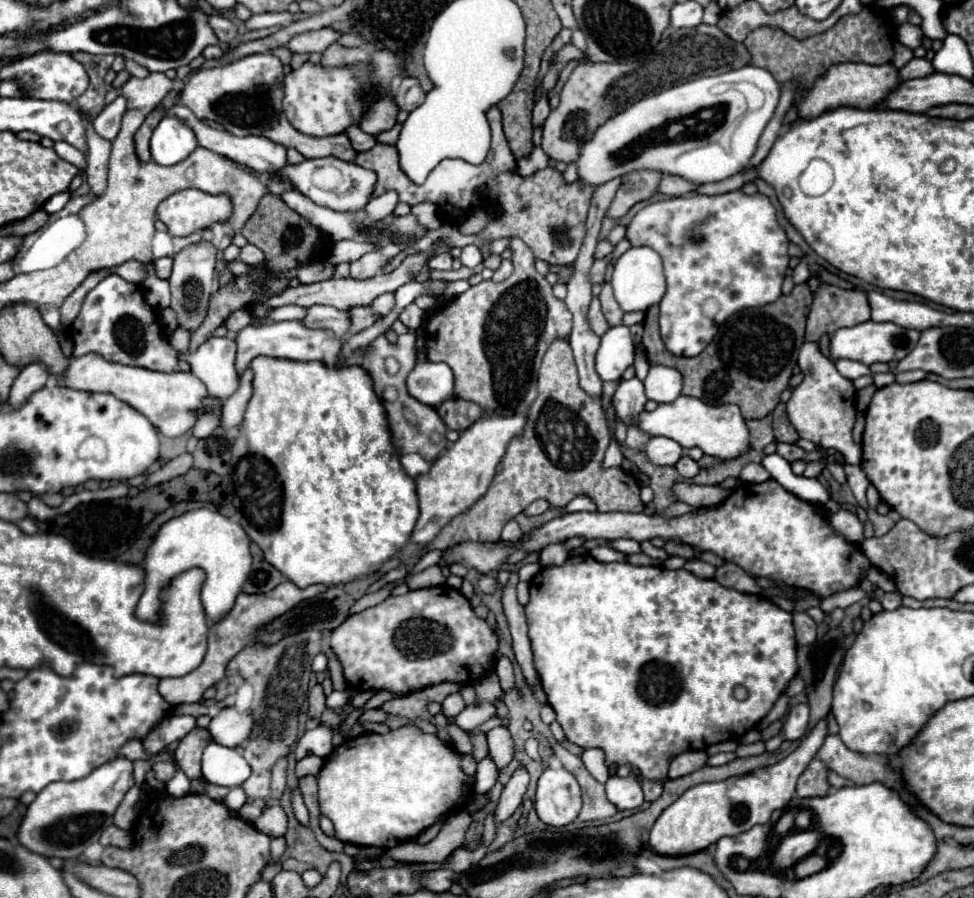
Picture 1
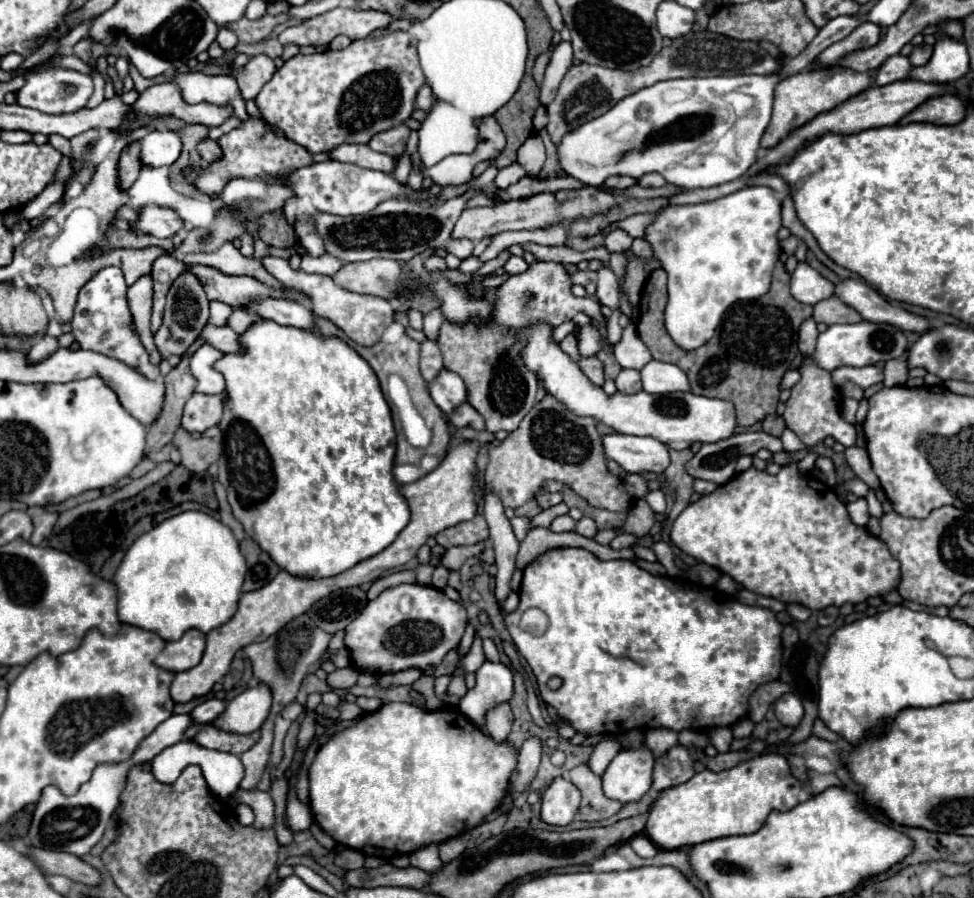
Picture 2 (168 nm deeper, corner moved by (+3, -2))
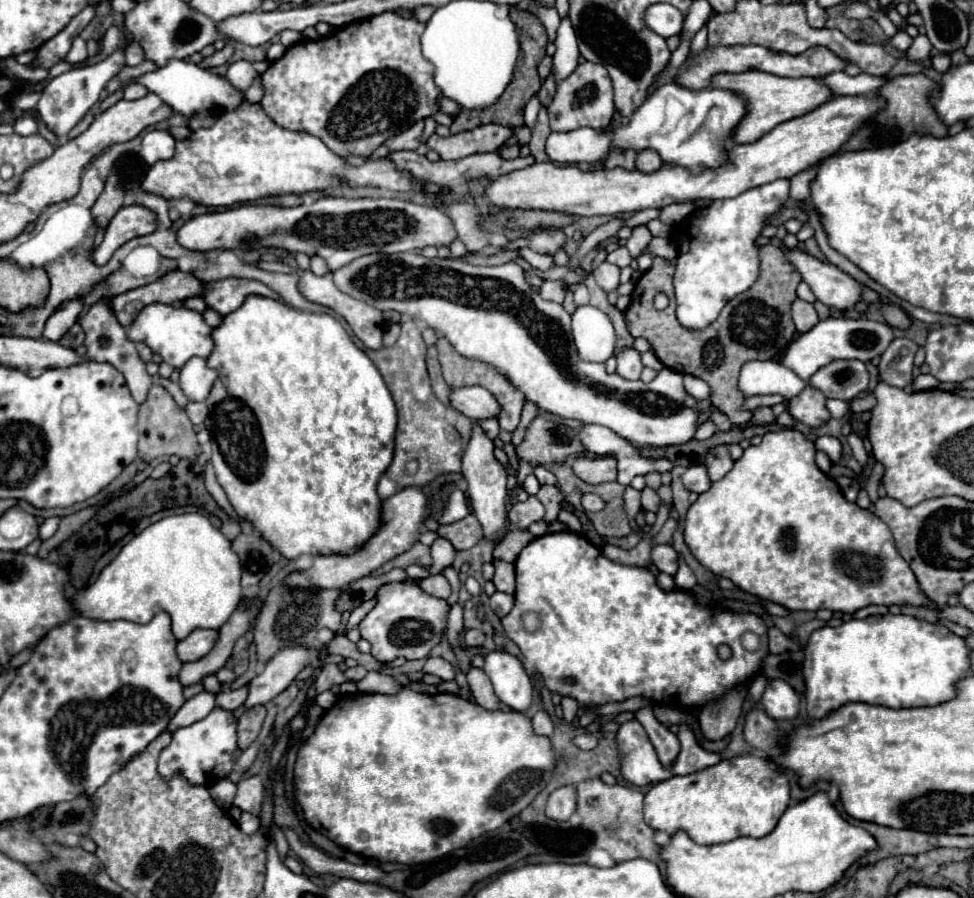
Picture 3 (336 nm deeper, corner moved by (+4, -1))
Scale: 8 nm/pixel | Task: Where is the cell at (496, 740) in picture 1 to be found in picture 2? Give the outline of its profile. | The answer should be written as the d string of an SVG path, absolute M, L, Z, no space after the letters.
M506 702L486 714L486 732L492 740L496 740L496 742L508 740L510 728L512 728L512 712Z

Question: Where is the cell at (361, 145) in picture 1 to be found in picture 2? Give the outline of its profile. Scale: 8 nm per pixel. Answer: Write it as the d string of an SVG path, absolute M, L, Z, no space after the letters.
M402 124L398 128L390 128L386 132L380 132L380 134L372 136L372 140L368 142L368 146L374 152L396 156L396 154L402 154L402 150L406 146L406 140L408 140L408 134L410 134L410 130Z

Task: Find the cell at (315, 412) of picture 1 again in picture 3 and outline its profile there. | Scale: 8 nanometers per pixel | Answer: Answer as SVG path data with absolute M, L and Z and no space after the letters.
M249 295L239 309L225 315L221 323L211 331L211 339L215 347L207 359L207 367L219 367L219 375L205 401L209 407L205 427L213 443L211 461L217 481L227 493L229 503L233 505L237 515L251 521L255 531L261 533L273 547L277 547L287 559L295 559L305 553L353 553L355 549L359 549L359 545L363 545L363 541L367 541L367 537L371 537L371 533L375 533L375 529L379 527L381 501L377 497L377 481L393 459L393 441L397 429L397 411L393 397L373 361L353 343L345 327L335 317L327 313L299 311L283 301L261 295Z

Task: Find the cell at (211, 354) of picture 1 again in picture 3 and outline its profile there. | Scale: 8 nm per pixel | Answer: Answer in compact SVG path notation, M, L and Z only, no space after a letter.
M201 357L187 361L179 375L179 387L189 401L205 401L211 391L211 381L215 381L215 371L207 369L207 361Z

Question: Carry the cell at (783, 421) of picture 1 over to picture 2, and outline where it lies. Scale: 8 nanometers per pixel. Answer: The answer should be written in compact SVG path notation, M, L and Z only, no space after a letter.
M770 414L770 416L766 416L766 418L762 420L762 426L764 426L764 432L768 432L768 434L772 434L772 436L782 436L782 432L784 432L784 428L786 428L786 422L784 422L784 418L778 416L778 414Z

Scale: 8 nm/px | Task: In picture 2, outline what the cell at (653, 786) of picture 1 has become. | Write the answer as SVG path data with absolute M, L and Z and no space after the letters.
M676 746L666 756L658 758L654 762L652 790L662 792L670 786L688 782L694 774L696 774L696 770L694 770L694 760L692 760L690 752L684 746Z

